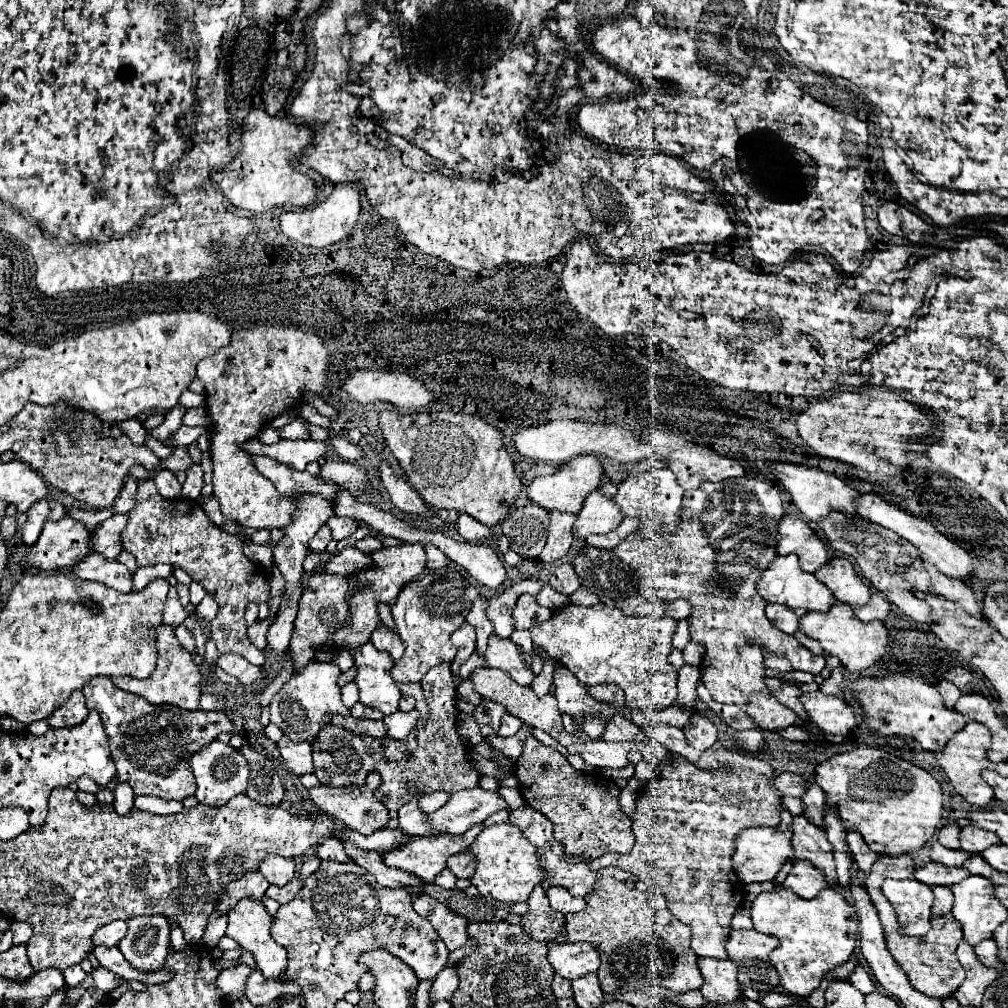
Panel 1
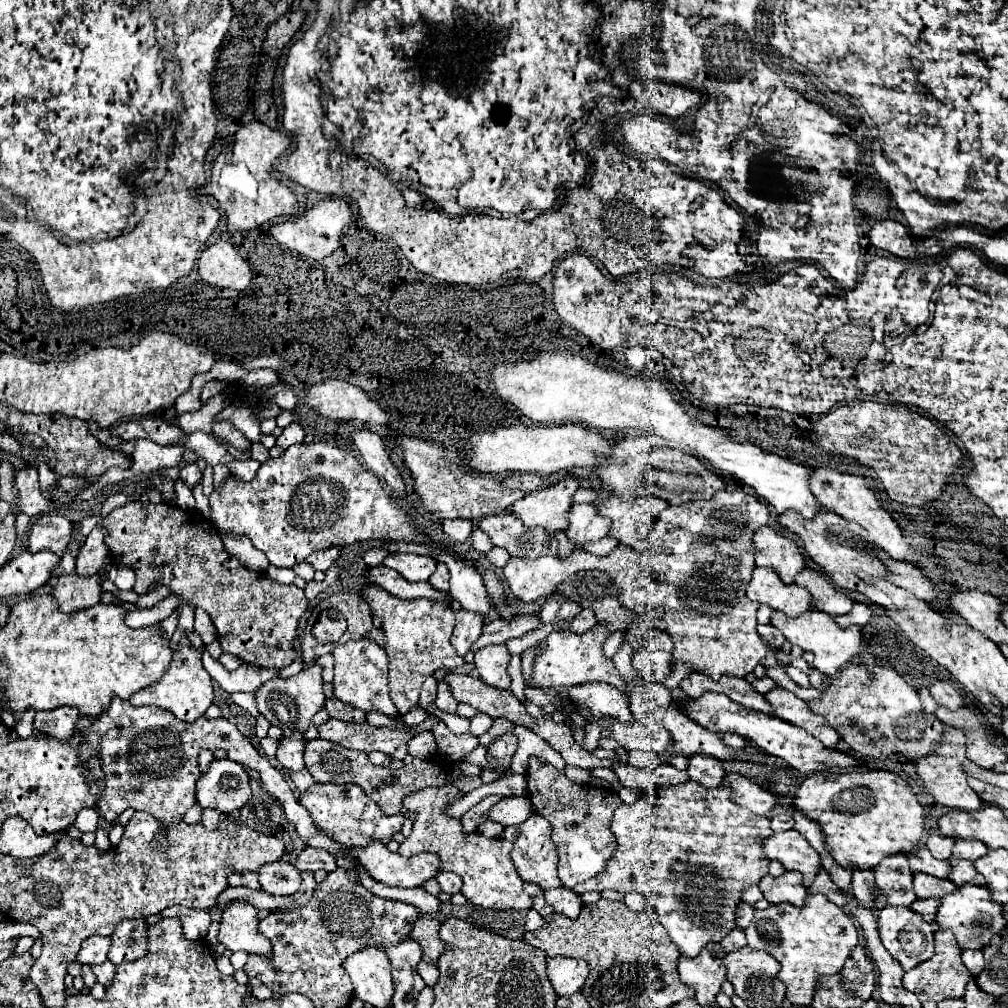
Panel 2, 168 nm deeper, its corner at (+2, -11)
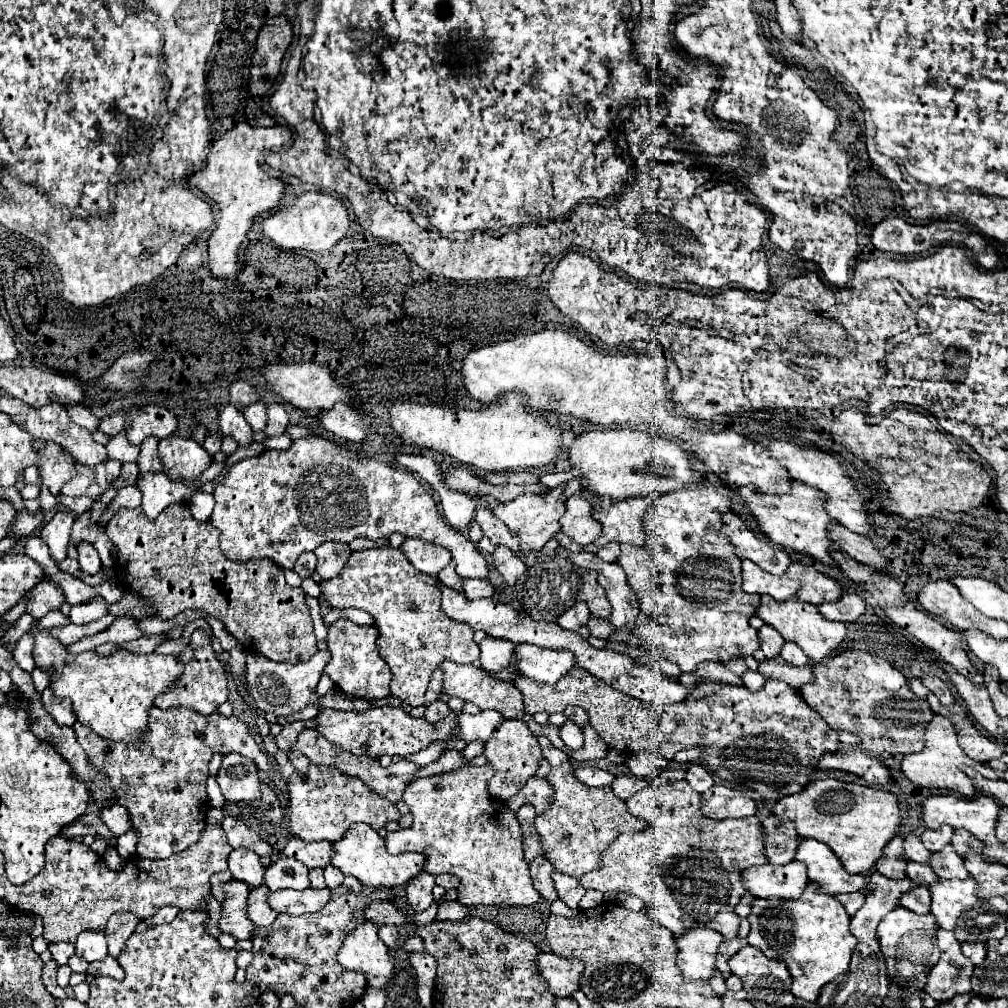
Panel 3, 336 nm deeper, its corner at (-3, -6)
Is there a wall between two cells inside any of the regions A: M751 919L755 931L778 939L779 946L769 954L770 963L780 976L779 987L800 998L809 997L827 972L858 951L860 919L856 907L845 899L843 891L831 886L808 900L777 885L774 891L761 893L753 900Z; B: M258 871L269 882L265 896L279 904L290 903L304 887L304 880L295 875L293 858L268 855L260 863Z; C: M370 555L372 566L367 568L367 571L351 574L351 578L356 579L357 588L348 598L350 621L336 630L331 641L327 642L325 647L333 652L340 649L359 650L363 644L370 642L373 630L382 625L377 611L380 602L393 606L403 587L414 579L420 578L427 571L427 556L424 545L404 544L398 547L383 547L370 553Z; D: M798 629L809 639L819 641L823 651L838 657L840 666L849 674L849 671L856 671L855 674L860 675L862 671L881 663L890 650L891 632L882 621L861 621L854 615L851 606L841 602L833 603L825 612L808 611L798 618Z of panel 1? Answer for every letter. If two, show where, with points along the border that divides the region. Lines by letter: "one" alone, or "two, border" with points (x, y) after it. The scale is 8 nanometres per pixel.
A: one
B: two, border (296, 876), (293, 876), (281, 886), (269, 884)
C: one
D: one

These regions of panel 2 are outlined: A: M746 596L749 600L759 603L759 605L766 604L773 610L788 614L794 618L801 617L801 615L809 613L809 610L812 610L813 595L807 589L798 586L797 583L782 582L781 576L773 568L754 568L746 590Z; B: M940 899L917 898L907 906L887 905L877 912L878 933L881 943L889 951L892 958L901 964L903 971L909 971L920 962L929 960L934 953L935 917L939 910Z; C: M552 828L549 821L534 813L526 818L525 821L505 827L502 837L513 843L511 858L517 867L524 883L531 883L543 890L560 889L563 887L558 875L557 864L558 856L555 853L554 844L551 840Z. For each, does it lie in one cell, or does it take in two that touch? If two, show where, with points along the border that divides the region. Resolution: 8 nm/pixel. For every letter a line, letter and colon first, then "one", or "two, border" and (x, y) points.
A: one
B: two, border (910, 906), (922, 917), (934, 926)
C: one

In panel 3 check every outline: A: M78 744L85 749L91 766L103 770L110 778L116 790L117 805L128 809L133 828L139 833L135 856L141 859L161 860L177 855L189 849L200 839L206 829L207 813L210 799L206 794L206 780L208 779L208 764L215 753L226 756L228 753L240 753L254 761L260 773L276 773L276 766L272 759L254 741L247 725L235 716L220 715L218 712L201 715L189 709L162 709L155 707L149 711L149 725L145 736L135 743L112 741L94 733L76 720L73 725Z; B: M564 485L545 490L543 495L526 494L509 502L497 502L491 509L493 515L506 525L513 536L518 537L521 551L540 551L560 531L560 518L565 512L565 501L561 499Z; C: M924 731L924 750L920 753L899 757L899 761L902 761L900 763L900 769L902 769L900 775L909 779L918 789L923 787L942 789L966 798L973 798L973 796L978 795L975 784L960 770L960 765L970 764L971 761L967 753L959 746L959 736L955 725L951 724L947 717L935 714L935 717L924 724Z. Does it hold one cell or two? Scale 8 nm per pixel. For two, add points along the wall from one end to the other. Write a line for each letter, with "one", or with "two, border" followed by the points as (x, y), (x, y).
A: one
B: one
C: one

